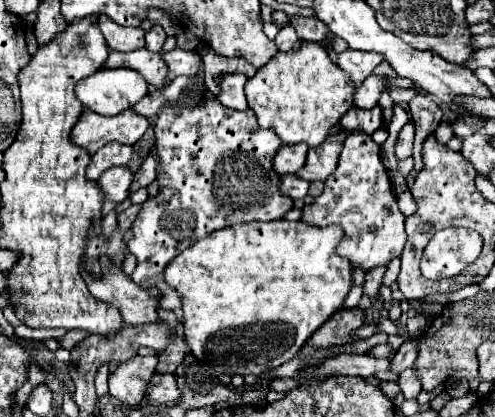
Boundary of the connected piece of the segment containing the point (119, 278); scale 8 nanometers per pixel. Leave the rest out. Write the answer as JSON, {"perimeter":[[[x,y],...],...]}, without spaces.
{"perimeter":[[[100,257],[100,265],[104,269],[102,279],[88,277],[90,293],[116,307],[126,325],[148,325],[158,321],[160,293],[156,289],[146,289],[136,285],[122,269],[108,265],[106,257]]]}

